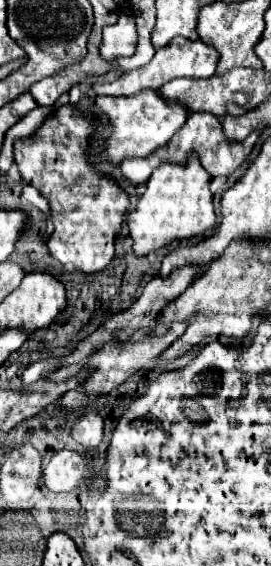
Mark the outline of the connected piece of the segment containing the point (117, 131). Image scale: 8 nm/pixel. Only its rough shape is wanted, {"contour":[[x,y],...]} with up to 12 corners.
{"contour":[[159,90],[97,96],[113,124],[105,158],[165,146],[189,116]]}

